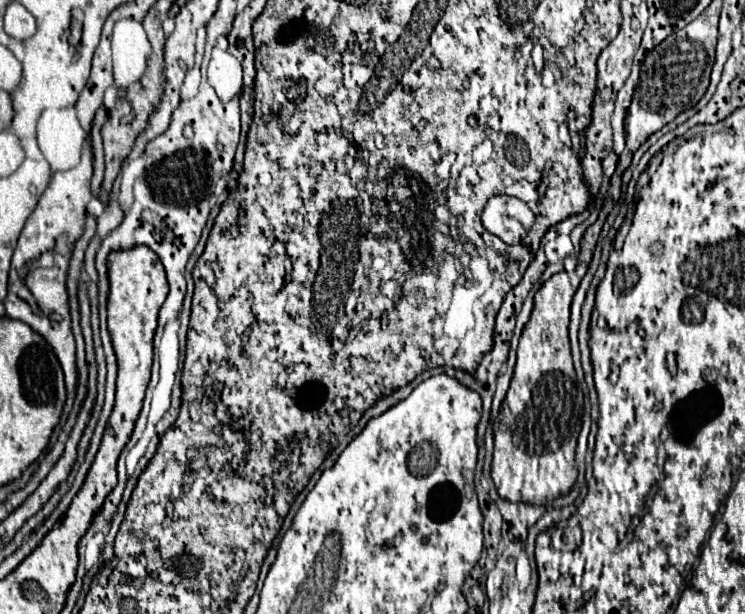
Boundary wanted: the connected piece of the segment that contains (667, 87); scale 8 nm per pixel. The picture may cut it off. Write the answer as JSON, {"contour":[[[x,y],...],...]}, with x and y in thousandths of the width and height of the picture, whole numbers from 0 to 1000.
{"contour":[[[956,5],[950,11],[950,21],[945,21],[945,28],[937,28],[934,34],[929,34],[929,41],[921,41],[918,47],[907,50],[902,60],[886,70],[875,86],[870,86],[859,116],[859,135],[851,145],[848,171],[840,184],[840,243],[832,252],[827,282],[821,288],[821,318],[816,321],[824,321],[824,314],[830,318],[835,282],[846,272],[846,262],[854,243],[875,217],[881,217],[883,210],[905,197],[907,187],[932,174],[945,158],[953,138],[953,119],[961,96],[958,86],[961,86],[961,67],[964,67],[966,18],[969,18],[969,5]]]}

